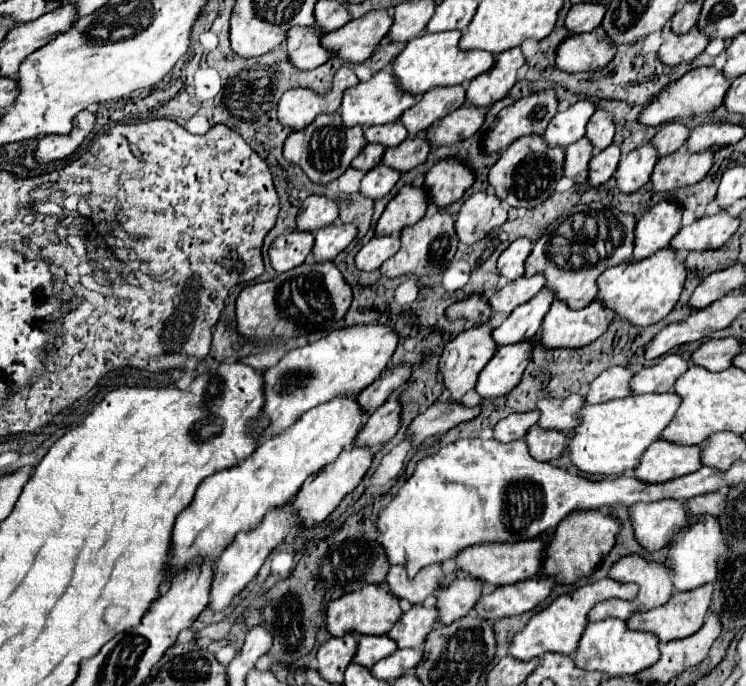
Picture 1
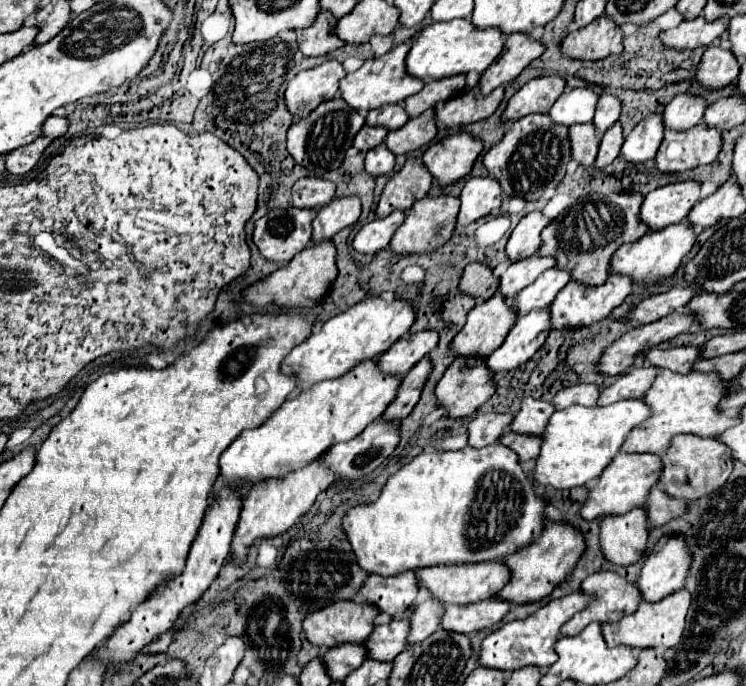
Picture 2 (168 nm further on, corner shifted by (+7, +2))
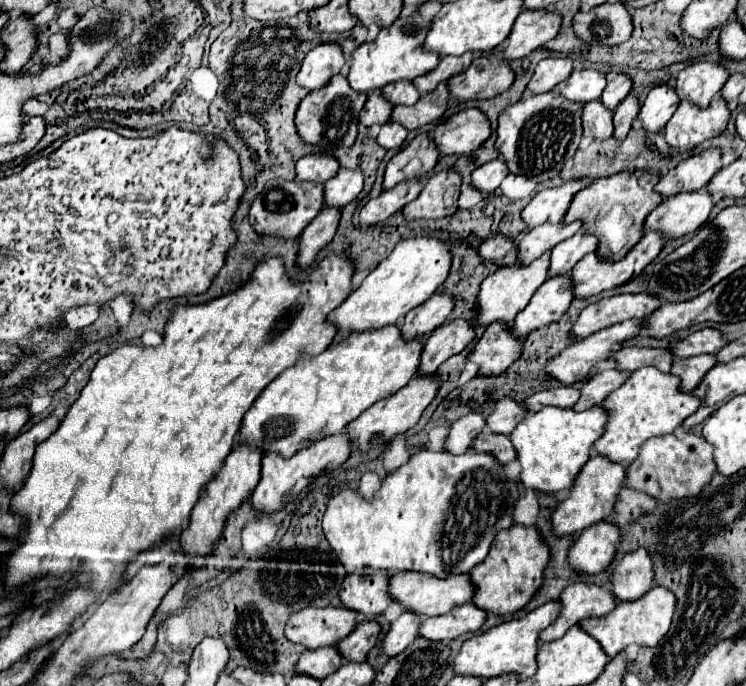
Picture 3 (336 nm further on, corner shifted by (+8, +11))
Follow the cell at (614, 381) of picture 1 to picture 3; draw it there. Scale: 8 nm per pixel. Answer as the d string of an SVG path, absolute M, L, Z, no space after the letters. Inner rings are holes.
M560 386L560 388L550 388L550 390L542 390L534 396L530 396L524 406L528 408L528 412L538 412L544 406L558 406L558 408L570 408L578 402L580 392L574 386Z

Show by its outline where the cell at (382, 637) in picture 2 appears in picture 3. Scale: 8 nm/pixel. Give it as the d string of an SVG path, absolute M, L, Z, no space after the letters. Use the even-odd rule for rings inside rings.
M364 622L364 624L358 624L354 632L348 634L344 640L340 640L336 648L346 662L364 662L368 650L378 642L380 642L378 622Z

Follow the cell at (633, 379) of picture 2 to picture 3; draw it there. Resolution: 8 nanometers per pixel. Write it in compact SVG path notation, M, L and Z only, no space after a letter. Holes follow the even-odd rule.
M606 370L606 372L592 374L580 388L580 400L572 408L582 412L592 406L598 406L604 400L604 396L608 396L612 390L616 390L616 388L620 388L620 384L624 384L626 376L628 374L618 372L618 370Z

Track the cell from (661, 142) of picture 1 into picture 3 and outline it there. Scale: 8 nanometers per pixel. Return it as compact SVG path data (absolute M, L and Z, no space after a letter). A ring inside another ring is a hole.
M698 60L678 74L678 84L676 84L678 98L686 98L698 104L700 108L706 108L714 98L714 94L722 90L728 76L730 74L720 62Z

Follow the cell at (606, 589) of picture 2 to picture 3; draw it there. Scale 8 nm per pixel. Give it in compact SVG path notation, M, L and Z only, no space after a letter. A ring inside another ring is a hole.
M584 582L566 586L558 596L558 602L562 606L560 616L546 630L540 632L540 642L552 642L556 638L562 638L568 632L568 628L572 628L580 620L600 618L614 610L614 606L618 604L610 590Z

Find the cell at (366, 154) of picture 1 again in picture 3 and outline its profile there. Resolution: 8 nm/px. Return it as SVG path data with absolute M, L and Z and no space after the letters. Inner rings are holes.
M376 90L376 92L368 94L368 100L360 112L360 124L364 124L364 126L386 124L390 120L392 108L394 106L388 104L388 100L384 100L382 90Z

